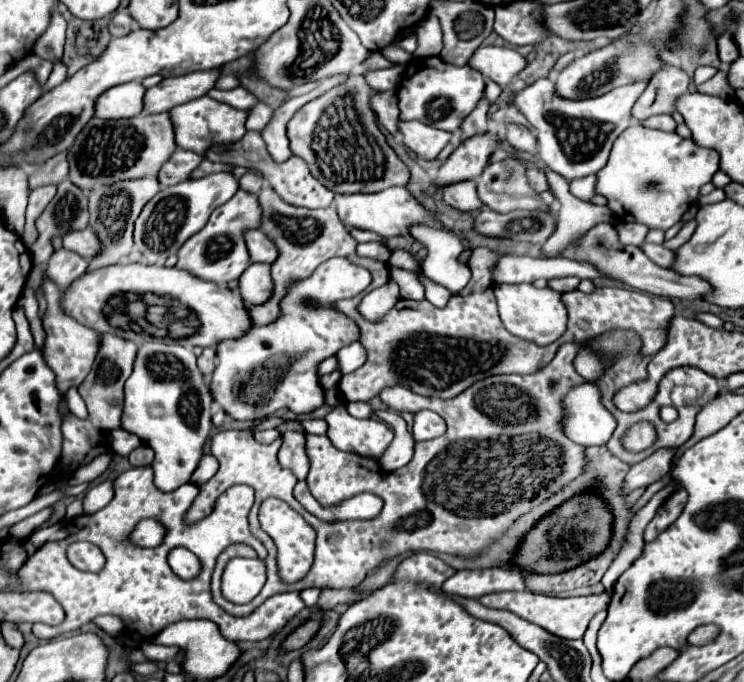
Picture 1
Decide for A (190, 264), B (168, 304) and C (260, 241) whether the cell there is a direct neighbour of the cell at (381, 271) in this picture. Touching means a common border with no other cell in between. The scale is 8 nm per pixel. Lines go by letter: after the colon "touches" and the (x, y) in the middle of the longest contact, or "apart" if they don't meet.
A: touches (262, 210)
B: touches (248, 316)
C: touches (273, 242)

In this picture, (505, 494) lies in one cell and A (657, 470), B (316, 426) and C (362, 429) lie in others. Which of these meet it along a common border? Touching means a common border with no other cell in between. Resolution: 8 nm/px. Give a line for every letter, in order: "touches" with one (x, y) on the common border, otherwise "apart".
A: touches (651, 454)
B: touches (316, 434)
C: touches (349, 451)

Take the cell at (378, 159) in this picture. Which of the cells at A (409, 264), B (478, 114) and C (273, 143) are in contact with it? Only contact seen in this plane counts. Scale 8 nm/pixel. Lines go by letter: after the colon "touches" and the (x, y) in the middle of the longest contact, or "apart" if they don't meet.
A: apart
B: apart
C: touches (302, 107)

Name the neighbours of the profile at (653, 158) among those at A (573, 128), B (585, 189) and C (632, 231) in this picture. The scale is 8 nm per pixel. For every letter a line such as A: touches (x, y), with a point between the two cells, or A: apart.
A: touches (611, 147)
B: touches (595, 184)
C: touches (635, 221)

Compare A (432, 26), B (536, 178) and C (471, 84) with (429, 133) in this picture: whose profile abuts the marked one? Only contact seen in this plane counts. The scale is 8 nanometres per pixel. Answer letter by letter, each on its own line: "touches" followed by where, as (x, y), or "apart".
A: apart
B: apart
C: touches (428, 125)

